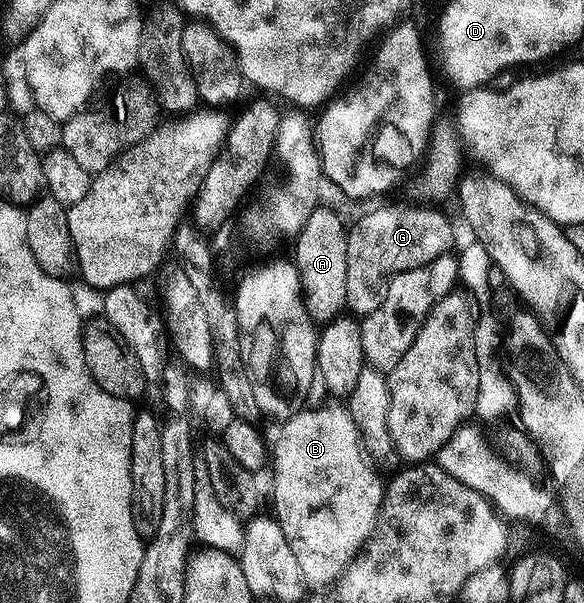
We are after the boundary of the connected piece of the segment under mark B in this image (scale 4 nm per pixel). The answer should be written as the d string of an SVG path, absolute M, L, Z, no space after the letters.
M341 404L329 405L302 408L293 417L284 419L278 438L271 446L272 513L283 528L283 536L287 536L287 544L295 556L295 564L299 564L306 587L332 587L344 575L349 563L364 551L365 543L377 529L385 505L386 483L383 478L381 482L378 467L367 457L348 409Z

